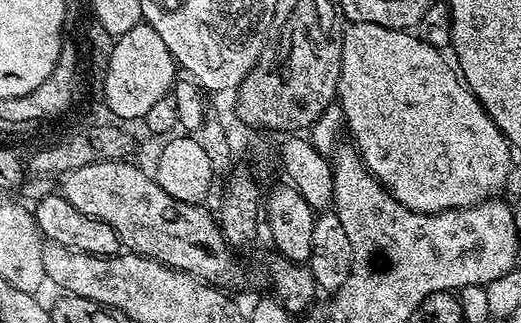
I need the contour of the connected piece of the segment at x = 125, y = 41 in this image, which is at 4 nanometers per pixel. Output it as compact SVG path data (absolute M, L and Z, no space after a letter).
M144 21L128 29L128 33L117 36L109 50L106 74L100 84L106 107L118 119L142 121L156 101L171 94L176 78L172 53L168 45L164 45L160 33Z

